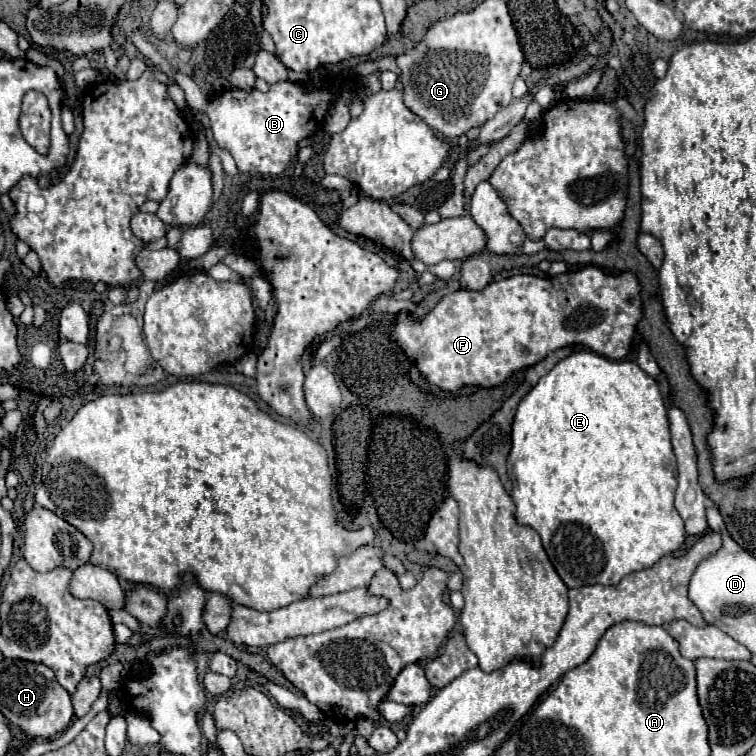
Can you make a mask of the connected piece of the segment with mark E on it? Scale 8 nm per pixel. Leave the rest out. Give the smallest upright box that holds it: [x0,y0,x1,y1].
[508,350,686,588]

